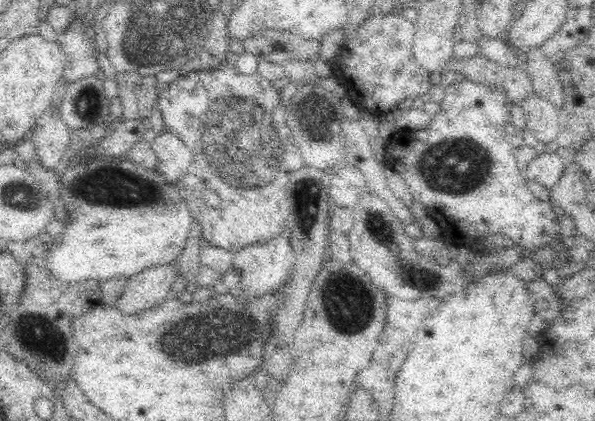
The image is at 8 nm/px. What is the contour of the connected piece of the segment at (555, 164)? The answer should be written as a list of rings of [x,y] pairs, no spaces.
[[[567,153],[537,154],[525,168],[525,179],[545,186],[548,190],[560,181],[566,170]]]

